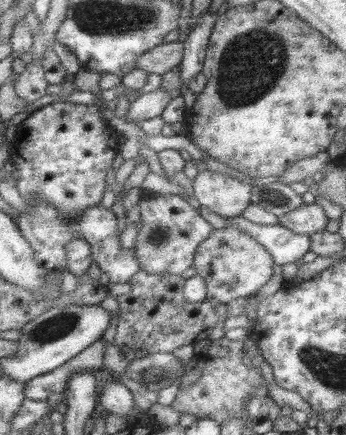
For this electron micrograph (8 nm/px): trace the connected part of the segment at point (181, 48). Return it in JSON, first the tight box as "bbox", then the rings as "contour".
{"bbox":[139,41,186,75],"contour":[[[178,41],[167,42],[150,50],[147,54],[139,57],[139,68],[148,70],[150,73],[166,75],[182,66],[186,54],[186,43]]]}

